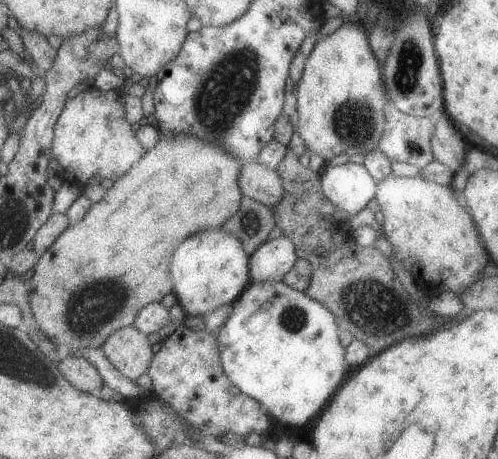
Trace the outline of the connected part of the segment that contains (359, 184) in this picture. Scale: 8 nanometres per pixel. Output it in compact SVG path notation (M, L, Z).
M355 163L328 166L320 173L323 191L337 206L341 221L352 231L346 217L358 214L368 202L377 196L377 180L366 170L366 166Z

